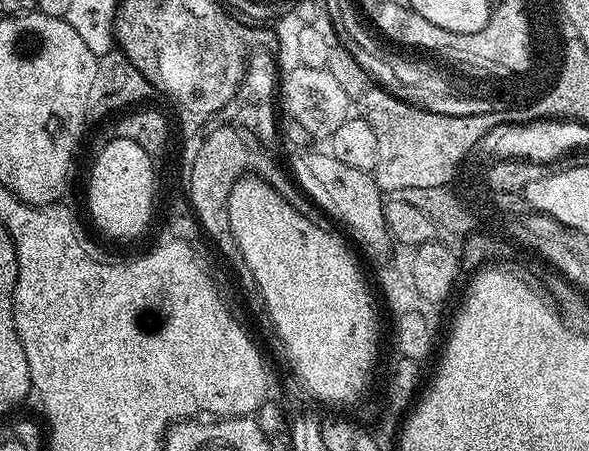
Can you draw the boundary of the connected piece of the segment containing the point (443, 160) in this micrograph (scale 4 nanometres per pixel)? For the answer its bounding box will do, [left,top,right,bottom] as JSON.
[360,87,500,188]

